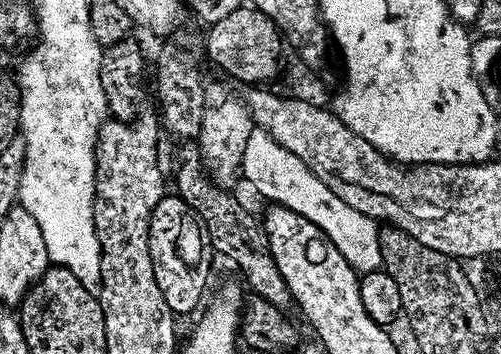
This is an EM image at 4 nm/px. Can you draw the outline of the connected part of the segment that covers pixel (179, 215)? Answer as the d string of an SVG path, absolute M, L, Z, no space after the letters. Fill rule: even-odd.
M177 195L162 197L151 213L149 255L153 259L157 287L161 287L161 295L165 295L165 303L169 303L172 313L182 315L193 312L195 308L198 310L199 300L207 289L213 253L199 216Z

